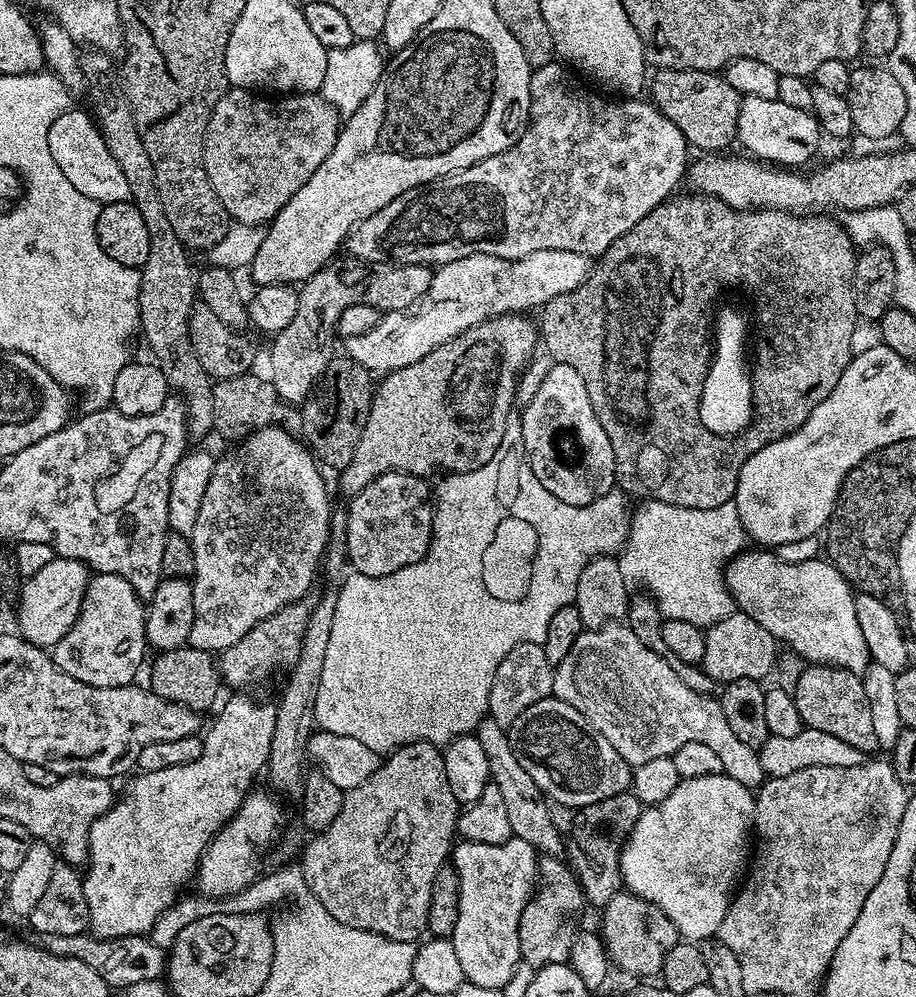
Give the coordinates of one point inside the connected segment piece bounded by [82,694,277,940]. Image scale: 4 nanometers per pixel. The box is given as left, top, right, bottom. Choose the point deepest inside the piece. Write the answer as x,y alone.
148,846

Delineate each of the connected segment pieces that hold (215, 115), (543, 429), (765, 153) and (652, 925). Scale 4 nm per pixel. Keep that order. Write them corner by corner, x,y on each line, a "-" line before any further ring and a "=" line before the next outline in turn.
229,87
218,102
218,106
214,106
214,110
210,114
208,129
204,135
204,169
208,171
208,177
214,186
214,194
218,194
222,206
226,206
229,217
237,224
264,226
271,222
282,210
282,206
286,206
286,202
290,202
292,195
306,183
310,174
314,174
314,170
318,170
318,166
322,166
322,162
326,162
326,154
330,154
330,150
334,150
334,142
338,138
341,127
340,113
334,106
330,106
330,102
324,100
323,95
314,92
301,92
299,94
284,94
279,98
269,98
267,95
257,94
247,88
=
553,363
542,378
542,386
538,386
538,394
534,394
530,403
523,405
522,438
528,461
538,482
542,482
550,494
568,504
589,504
617,483
616,459
610,446
610,438
606,430
602,430
602,422
594,414
590,394
586,394
586,386
582,378
578,378
578,370
570,370
570,366
=
746,96
740,102
736,138
739,147
749,148
744,150
761,162
773,162
778,166
804,166
800,164
806,163
820,148
822,129
809,110
786,106
786,102
777,99
=
627,890
620,891
609,904
603,905
604,932
602,939
611,963
624,972
636,976
632,978
656,978
666,962
666,954
674,950
678,942
678,933
674,922
650,902
638,898

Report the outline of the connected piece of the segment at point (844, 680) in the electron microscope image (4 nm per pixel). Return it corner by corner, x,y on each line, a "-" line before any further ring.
812,664
803,669
792,693
805,727
825,731
866,754
873,753
871,751
879,747
864,681
857,673
844,668

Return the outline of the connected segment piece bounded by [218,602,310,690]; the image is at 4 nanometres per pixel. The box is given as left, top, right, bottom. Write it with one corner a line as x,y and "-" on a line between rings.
304,602
286,605
272,617
258,622
240,641
219,653
218,667
225,685
232,690
252,690
255,684
275,674
279,668
291,669
298,662
303,635
309,615
309,605

